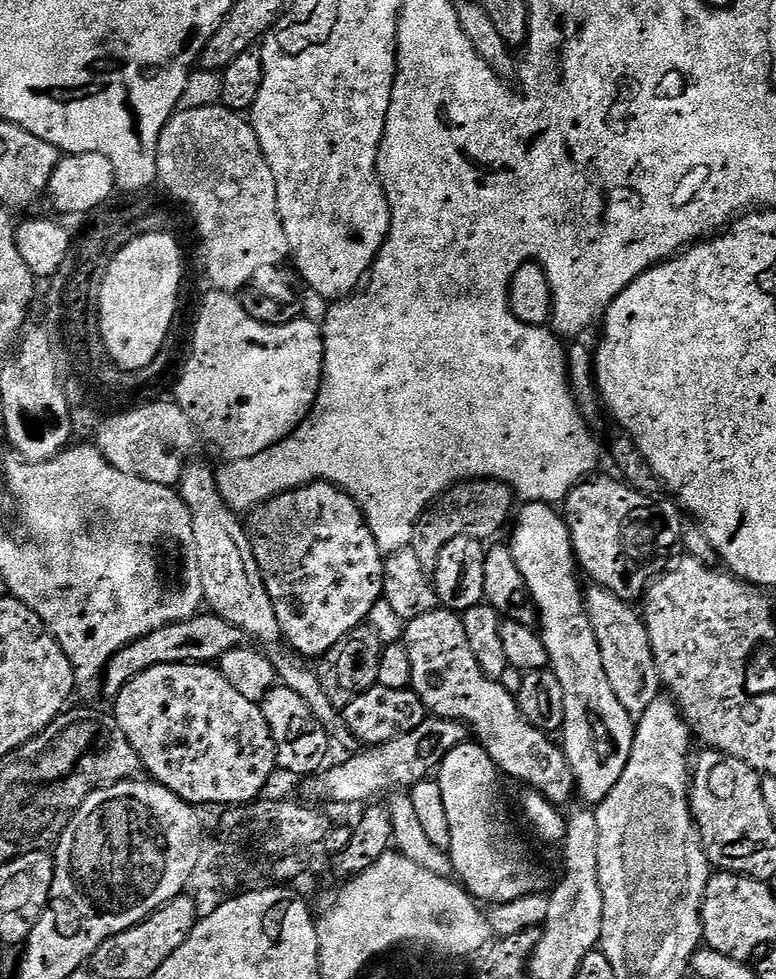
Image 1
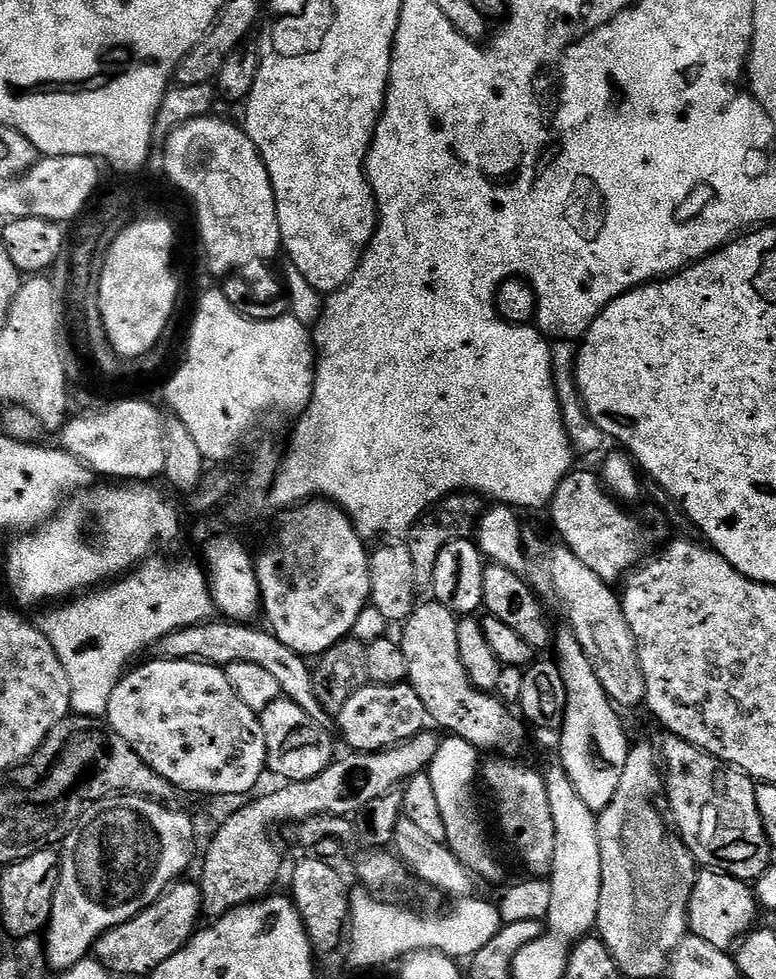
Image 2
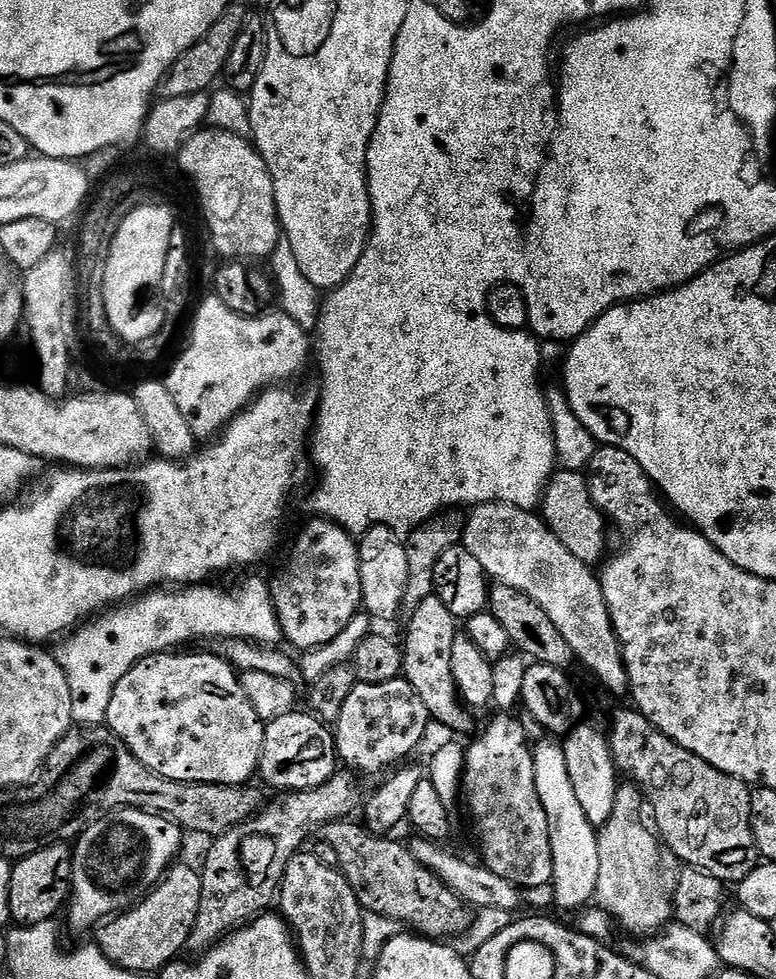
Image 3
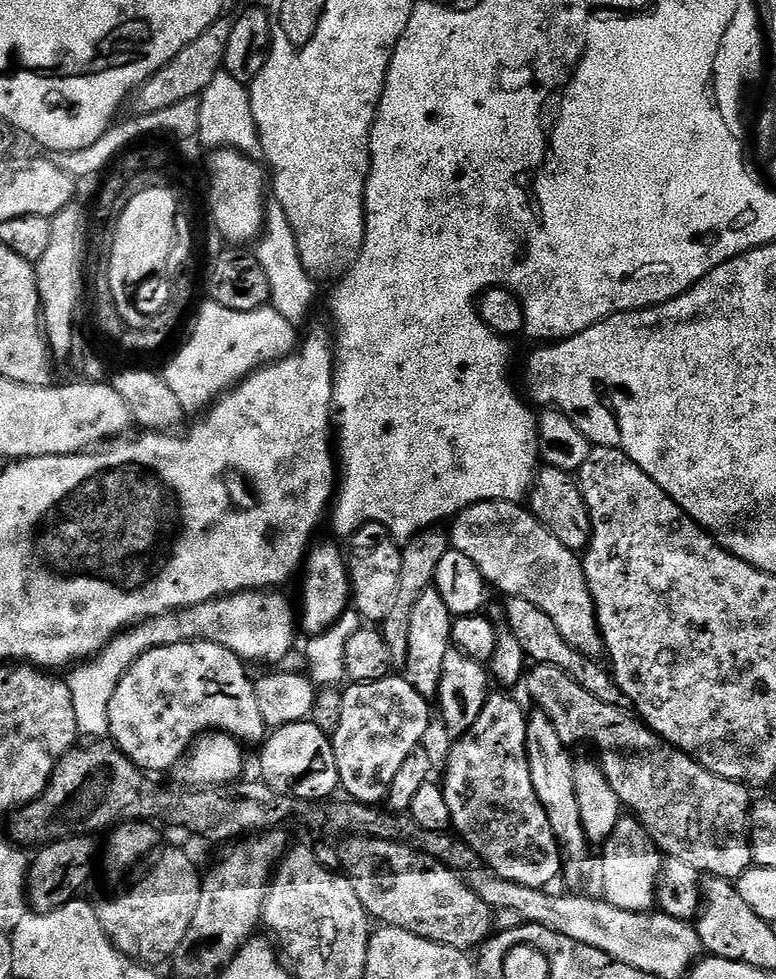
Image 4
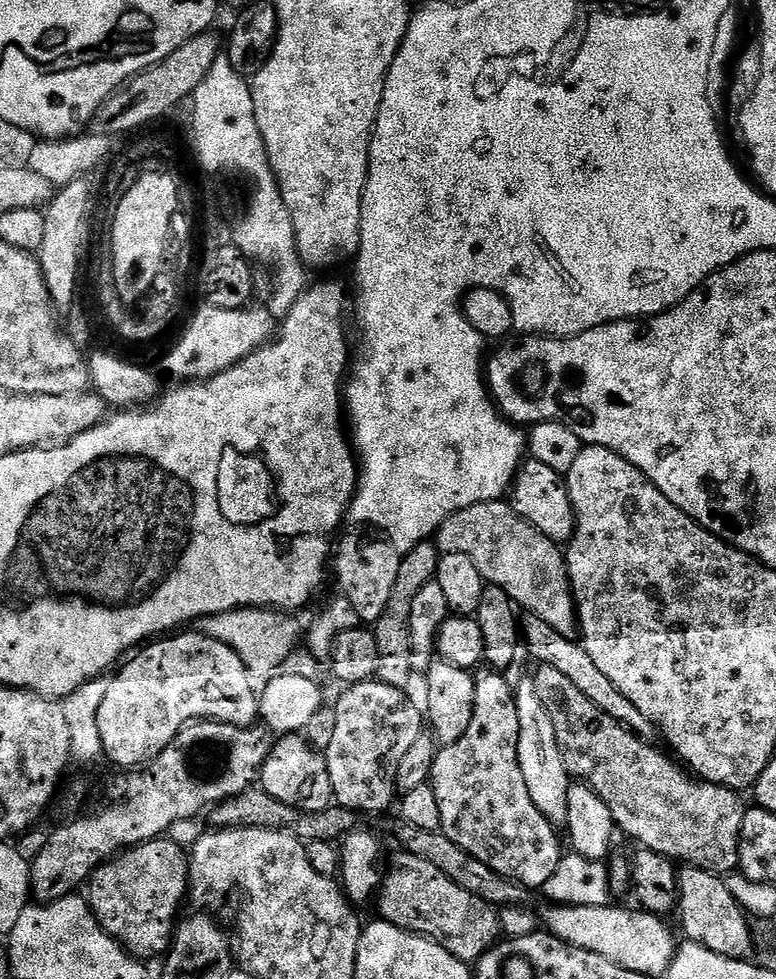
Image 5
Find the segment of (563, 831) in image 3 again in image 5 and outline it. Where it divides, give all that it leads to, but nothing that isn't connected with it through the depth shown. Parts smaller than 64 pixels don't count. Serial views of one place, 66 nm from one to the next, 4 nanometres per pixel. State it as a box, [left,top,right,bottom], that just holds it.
[514,678,570,825]

